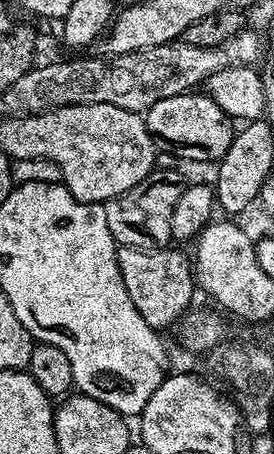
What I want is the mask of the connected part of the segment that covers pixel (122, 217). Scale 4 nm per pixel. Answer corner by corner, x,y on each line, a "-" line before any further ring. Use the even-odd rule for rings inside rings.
156,170
147,180
143,180
126,194
107,200
103,204
106,210
106,226
110,226
110,234
116,239
117,245
141,248
144,252
169,247
173,243
170,218
184,189
185,185
180,184
178,177
167,176
166,173

